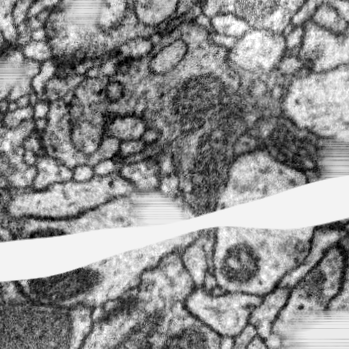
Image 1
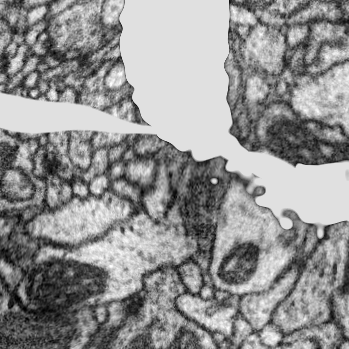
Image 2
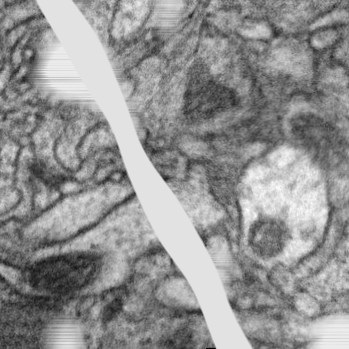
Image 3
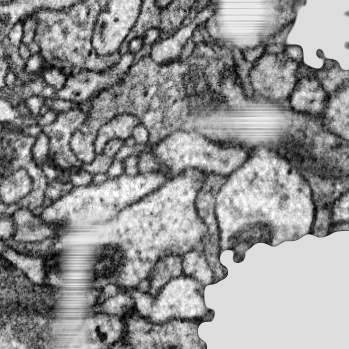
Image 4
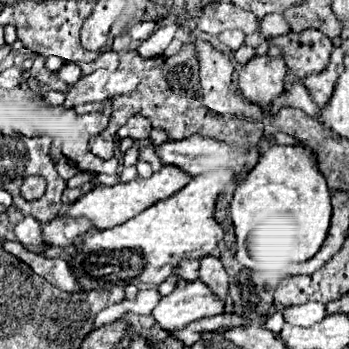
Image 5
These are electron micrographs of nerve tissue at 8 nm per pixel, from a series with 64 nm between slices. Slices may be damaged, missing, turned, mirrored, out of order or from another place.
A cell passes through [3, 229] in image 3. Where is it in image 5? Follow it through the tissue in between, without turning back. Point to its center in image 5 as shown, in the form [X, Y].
[61, 232]

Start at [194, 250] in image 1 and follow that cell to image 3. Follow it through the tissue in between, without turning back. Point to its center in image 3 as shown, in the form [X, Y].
[218, 246]

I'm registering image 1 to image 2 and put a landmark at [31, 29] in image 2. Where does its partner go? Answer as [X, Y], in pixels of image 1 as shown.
[24, 27]

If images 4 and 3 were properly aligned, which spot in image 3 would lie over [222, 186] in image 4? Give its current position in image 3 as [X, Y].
[238, 176]

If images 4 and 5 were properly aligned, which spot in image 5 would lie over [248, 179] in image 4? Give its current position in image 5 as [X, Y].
[263, 182]

